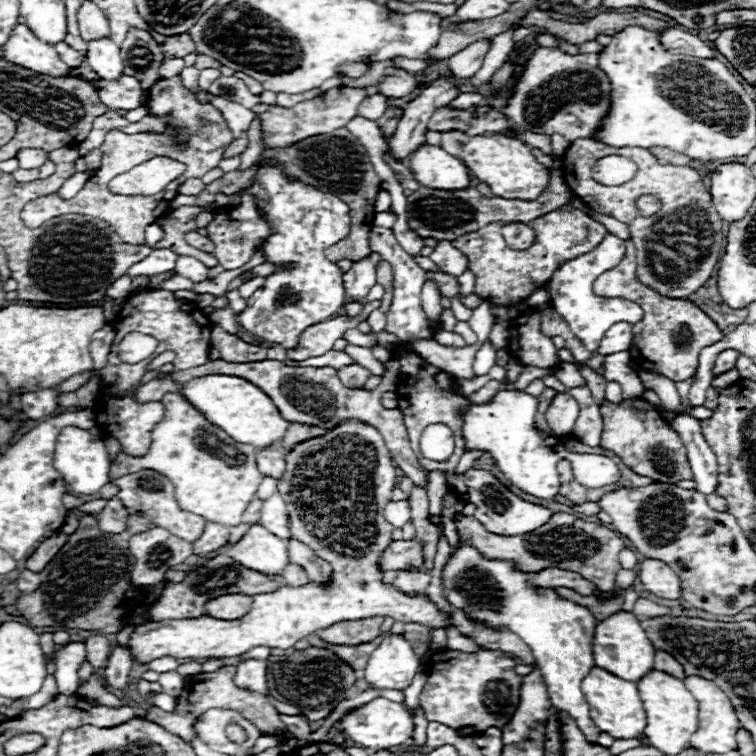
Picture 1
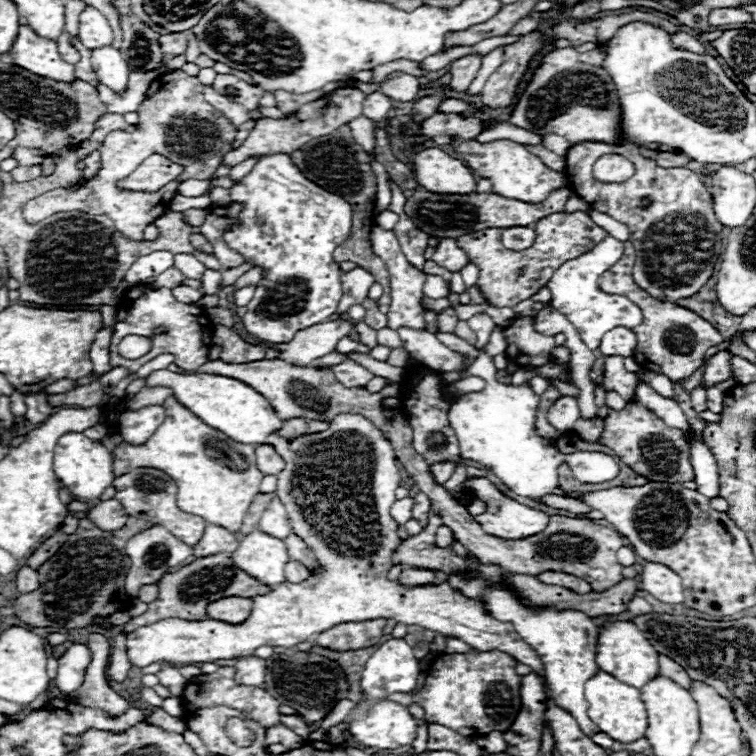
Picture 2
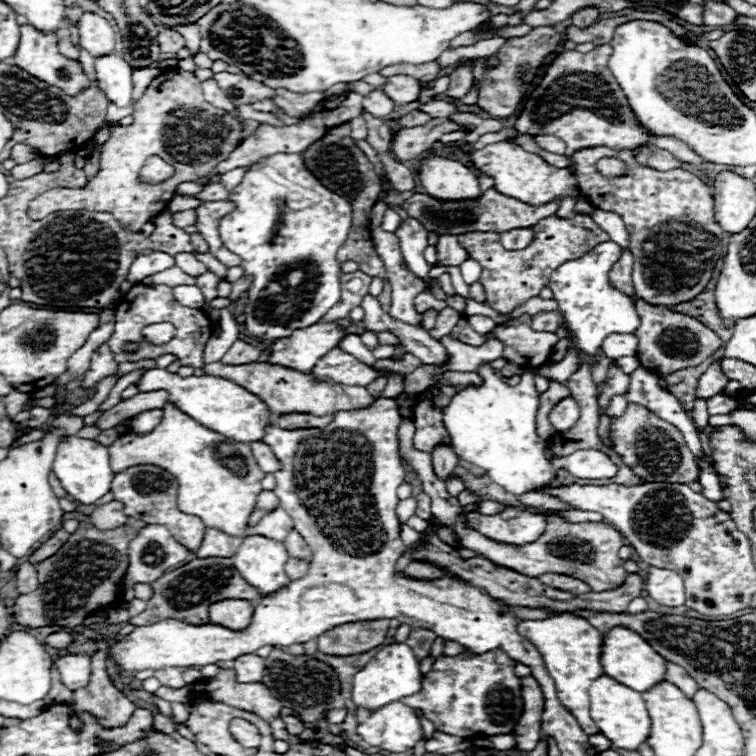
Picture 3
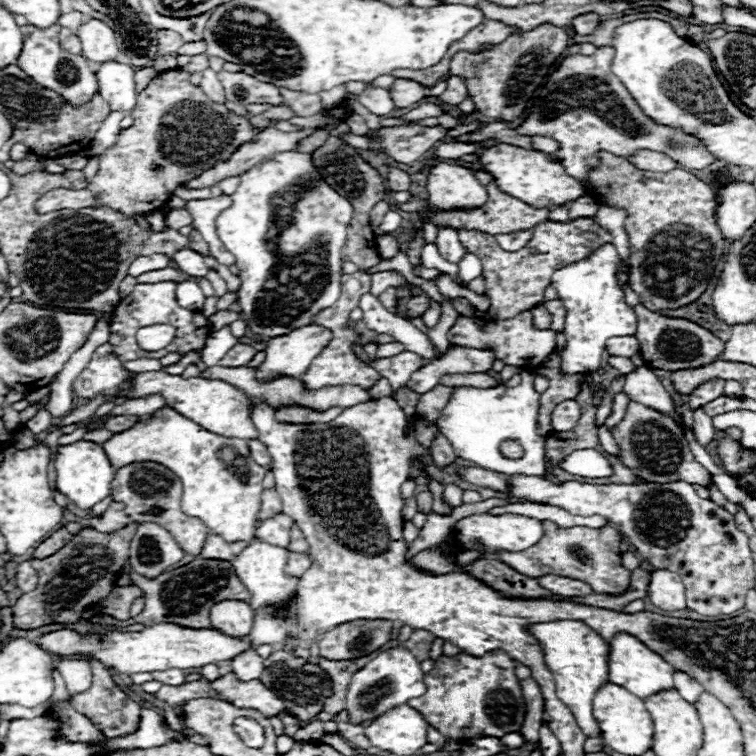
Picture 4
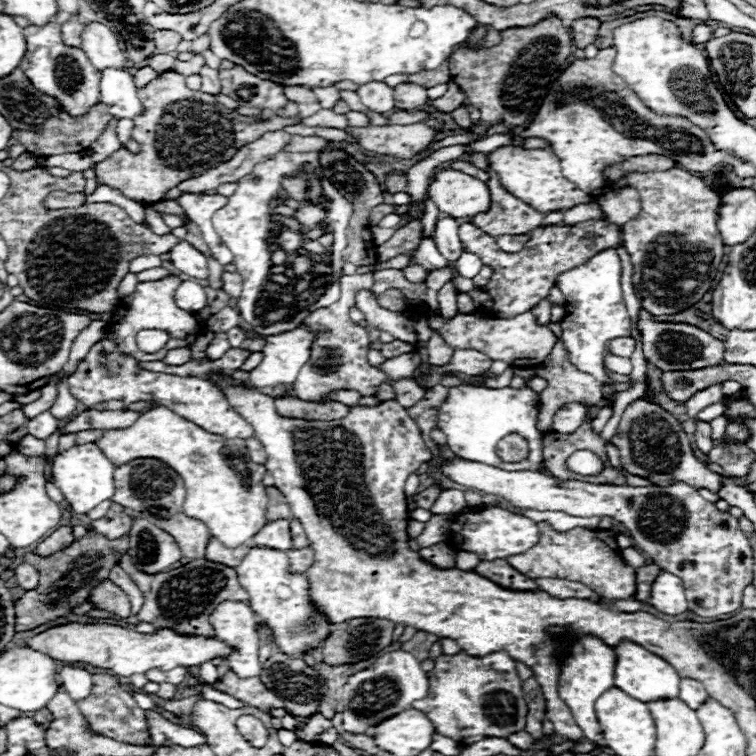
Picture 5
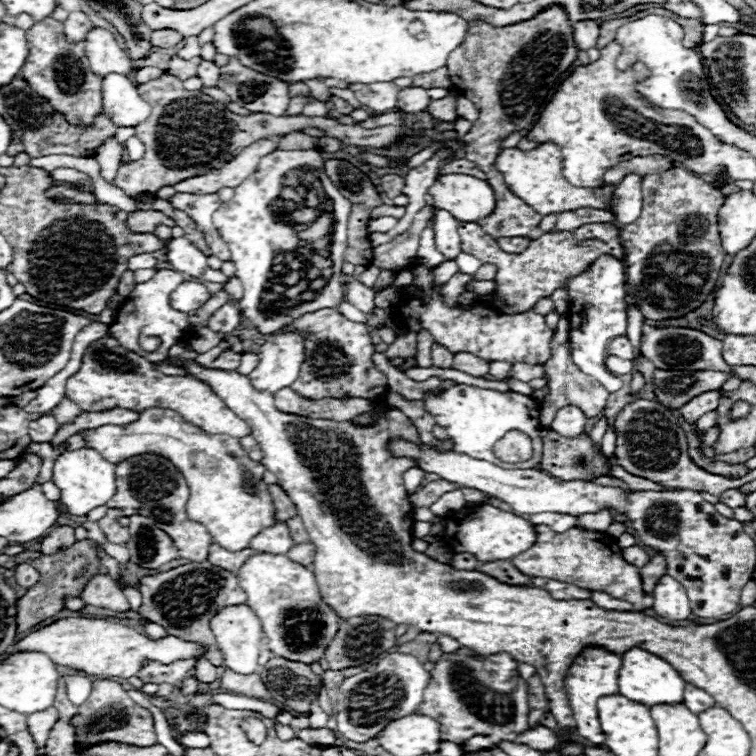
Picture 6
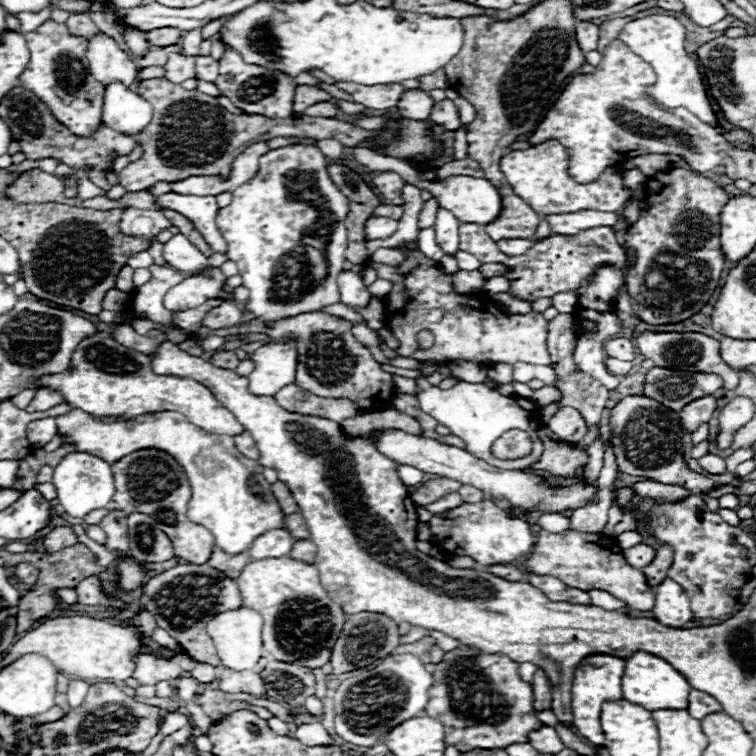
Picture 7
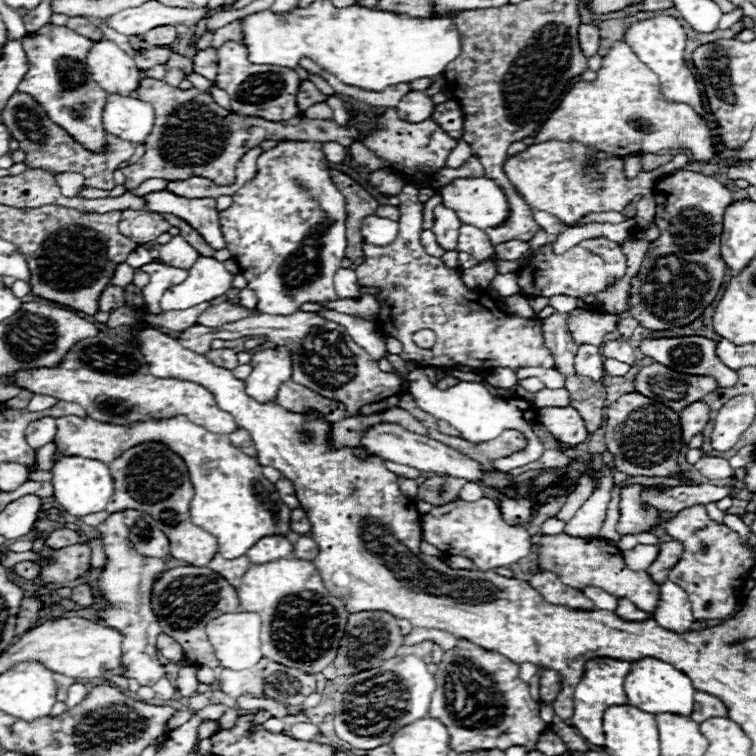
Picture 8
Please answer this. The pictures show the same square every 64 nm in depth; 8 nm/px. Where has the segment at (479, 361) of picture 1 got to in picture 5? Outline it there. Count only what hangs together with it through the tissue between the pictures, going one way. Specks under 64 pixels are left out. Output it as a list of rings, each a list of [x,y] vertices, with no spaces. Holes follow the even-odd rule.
[[[461,384],[450,388],[448,398],[438,408],[438,428],[448,436],[448,446],[456,456],[498,466],[504,470],[540,470],[542,468],[542,432],[538,430],[538,394],[525,385],[520,390],[511,387],[486,388]],[[518,432],[528,440],[530,454],[518,464],[506,464],[496,456],[496,444],[506,434]],[[584,450],[584,452],[574,452],[574,456],[568,460],[568,468],[578,474],[596,474],[602,470],[602,462],[596,454]]]

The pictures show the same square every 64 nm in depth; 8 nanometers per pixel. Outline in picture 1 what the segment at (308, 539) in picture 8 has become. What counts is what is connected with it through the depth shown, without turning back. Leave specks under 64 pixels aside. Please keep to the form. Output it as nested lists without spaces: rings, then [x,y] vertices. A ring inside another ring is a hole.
[[[288,564],[282,572],[282,578],[284,578],[284,584],[290,584],[290,586],[304,586],[310,582],[304,568],[300,568],[298,564]]]

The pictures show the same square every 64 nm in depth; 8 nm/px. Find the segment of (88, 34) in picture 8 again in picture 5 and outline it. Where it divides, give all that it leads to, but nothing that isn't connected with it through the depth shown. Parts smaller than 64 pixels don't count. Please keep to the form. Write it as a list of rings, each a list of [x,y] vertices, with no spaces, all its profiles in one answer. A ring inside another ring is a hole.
[[[72,14],[72,18],[64,24],[64,30],[62,30],[62,36],[66,42],[72,42],[76,46],[76,42],[80,42],[80,32],[84,30],[86,24],[80,24],[78,20],[78,14]]]

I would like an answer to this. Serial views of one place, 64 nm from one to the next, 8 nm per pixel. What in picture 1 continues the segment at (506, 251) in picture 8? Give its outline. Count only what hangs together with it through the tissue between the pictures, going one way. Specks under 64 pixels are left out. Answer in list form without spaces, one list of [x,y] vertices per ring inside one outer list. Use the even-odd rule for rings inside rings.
[[[506,224],[502,226],[502,236],[512,250],[526,250],[534,242],[534,230],[528,224]]]

